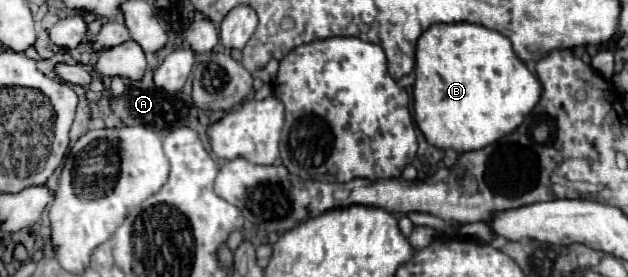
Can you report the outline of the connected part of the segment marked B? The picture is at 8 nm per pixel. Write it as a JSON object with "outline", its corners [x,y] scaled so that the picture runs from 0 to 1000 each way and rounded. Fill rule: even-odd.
{"outline":[[[702,83],[683,97],[664,148],[661,264],[659,440],[674,473],[677,502],[696,538],[725,538],[737,552],[775,531],[779,516],[788,516],[791,502],[811,487],[811,473],[820,473],[833,444],[836,415],[842,415],[842,401],[855,379],[855,357],[861,357],[861,292],[817,191],[814,148],[769,90]]]}

